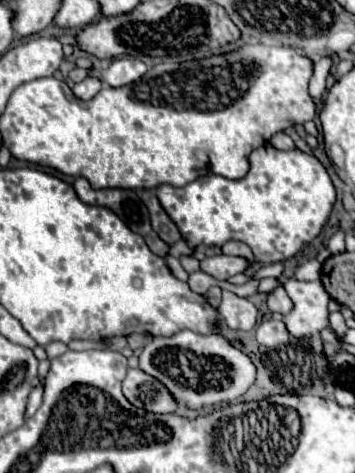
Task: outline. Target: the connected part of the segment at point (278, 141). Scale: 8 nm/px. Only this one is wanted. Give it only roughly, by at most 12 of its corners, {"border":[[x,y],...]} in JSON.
{"border":[[284,132],[275,134],[270,143],[283,151],[295,149],[293,140]]}

